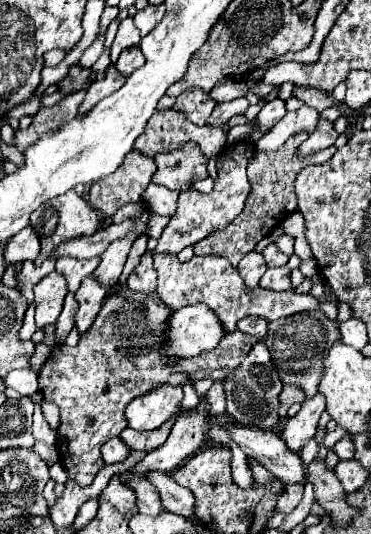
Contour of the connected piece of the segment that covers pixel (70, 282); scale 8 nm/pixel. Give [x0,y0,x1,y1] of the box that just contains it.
[55,257,99,293]

